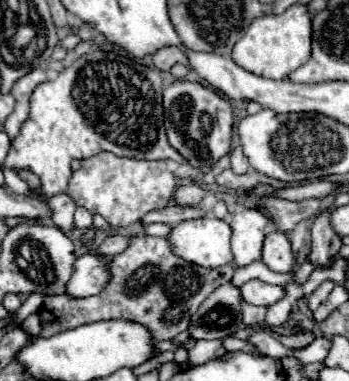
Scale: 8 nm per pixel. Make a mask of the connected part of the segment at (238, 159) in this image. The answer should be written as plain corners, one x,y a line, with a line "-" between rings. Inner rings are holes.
235,147
235,149
231,151
231,169
233,169
237,175
243,175
243,173
249,171
249,161
247,161
247,157
243,155
241,147

